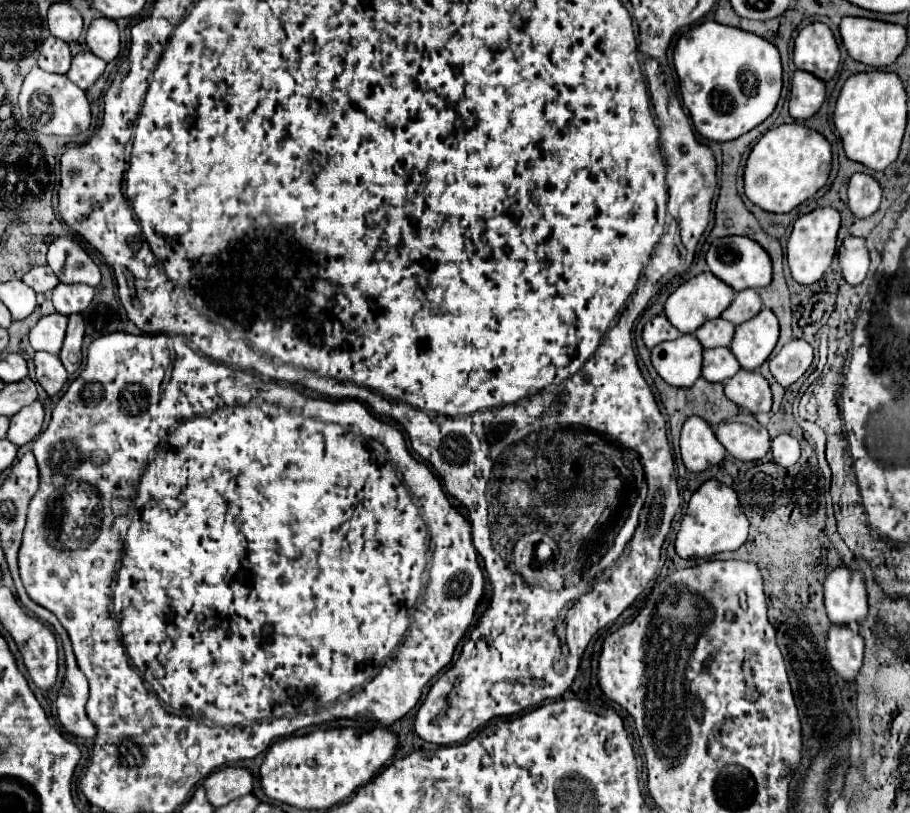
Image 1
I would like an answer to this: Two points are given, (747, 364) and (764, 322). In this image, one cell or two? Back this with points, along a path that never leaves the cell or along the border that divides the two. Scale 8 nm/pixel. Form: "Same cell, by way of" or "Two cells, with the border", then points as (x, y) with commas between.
Same cell, by way of (765, 345)

